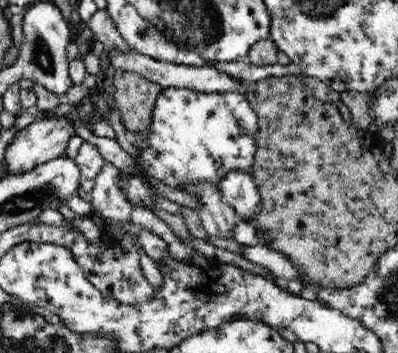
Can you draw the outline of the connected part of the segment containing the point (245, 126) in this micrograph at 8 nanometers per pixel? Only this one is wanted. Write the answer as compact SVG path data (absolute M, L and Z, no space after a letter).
M179 88L164 90L157 98L153 134L146 145L136 138L134 144L142 148L142 155L134 159L147 174L177 188L197 178L218 182L219 176L232 167L251 172L251 134L256 122L249 105L243 91L215 94Z

